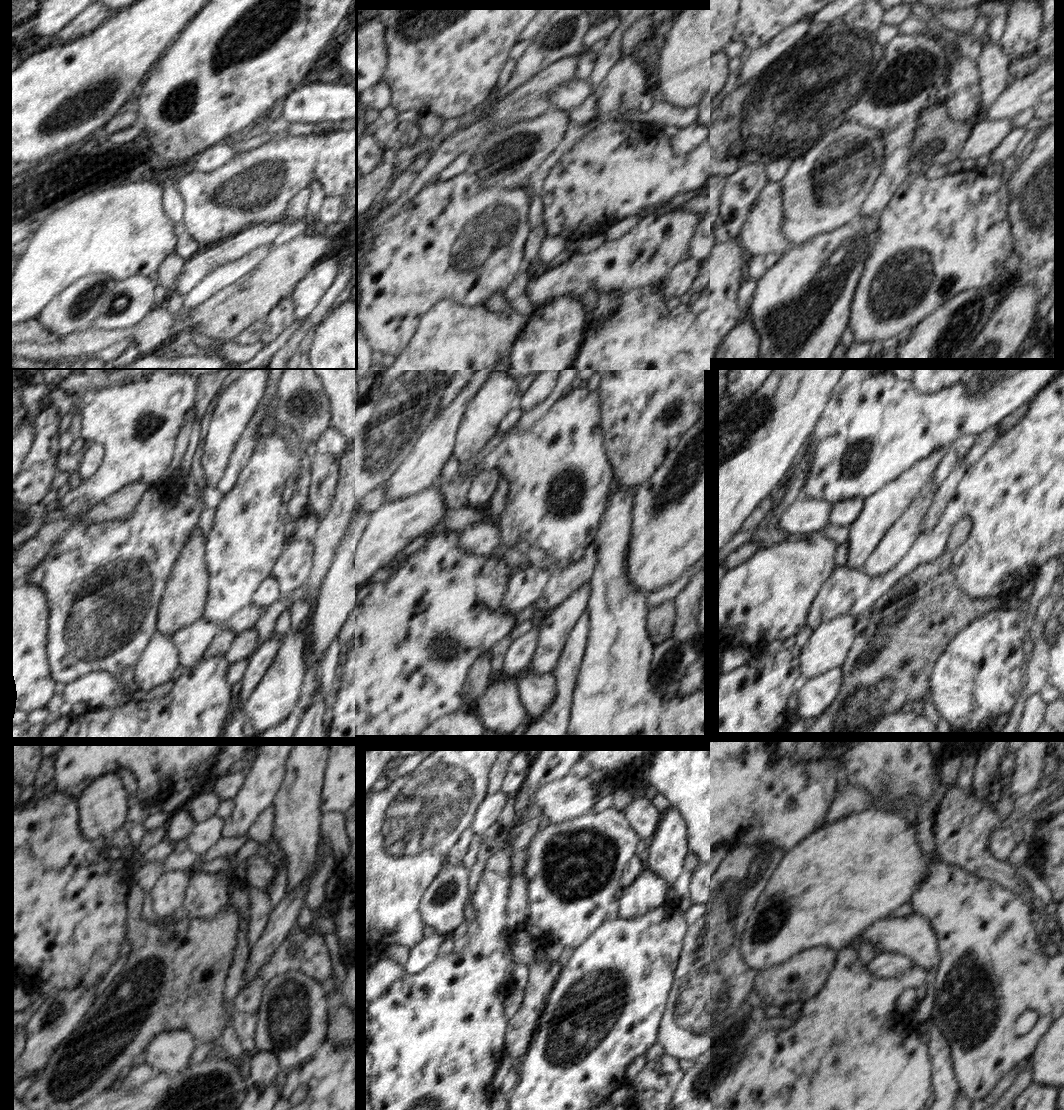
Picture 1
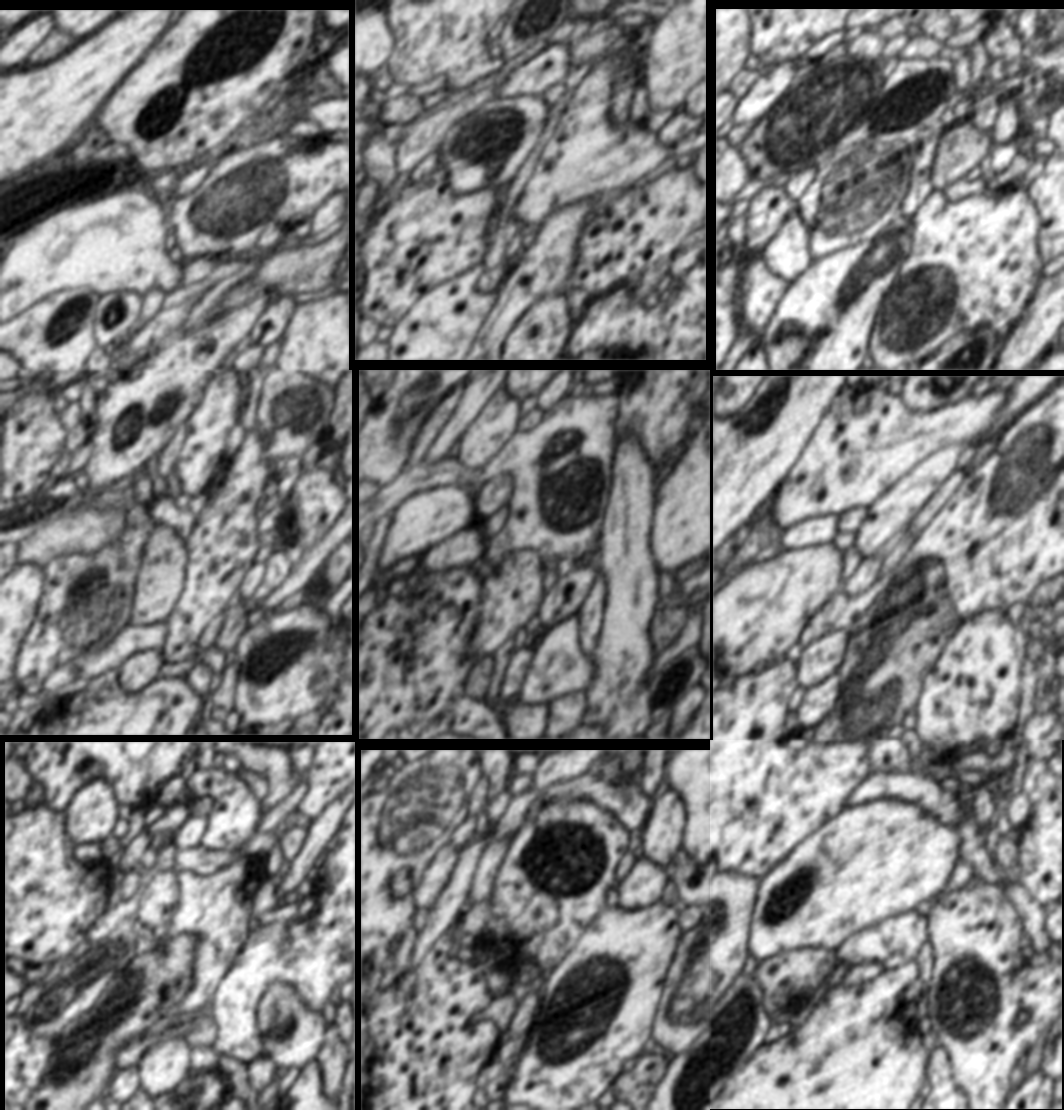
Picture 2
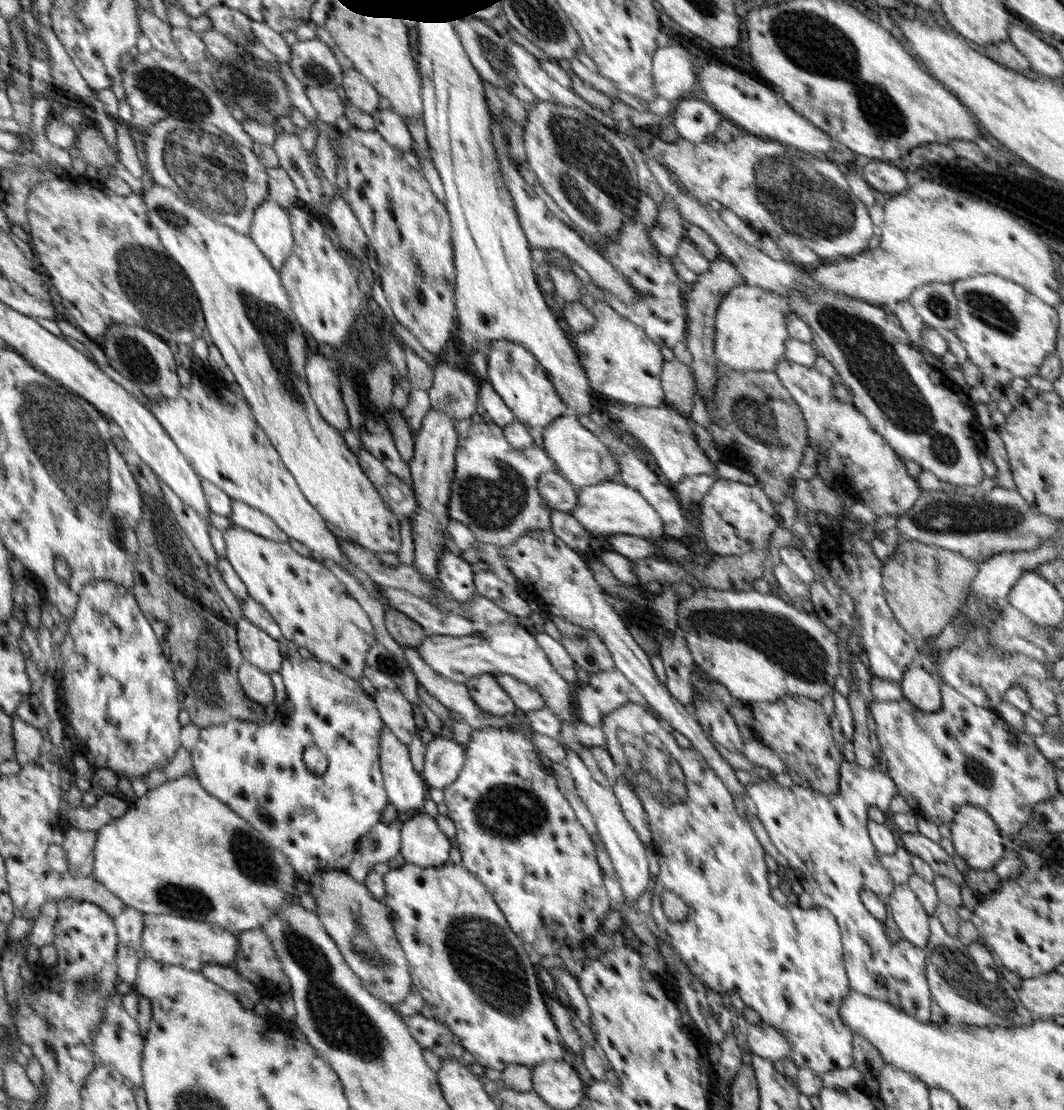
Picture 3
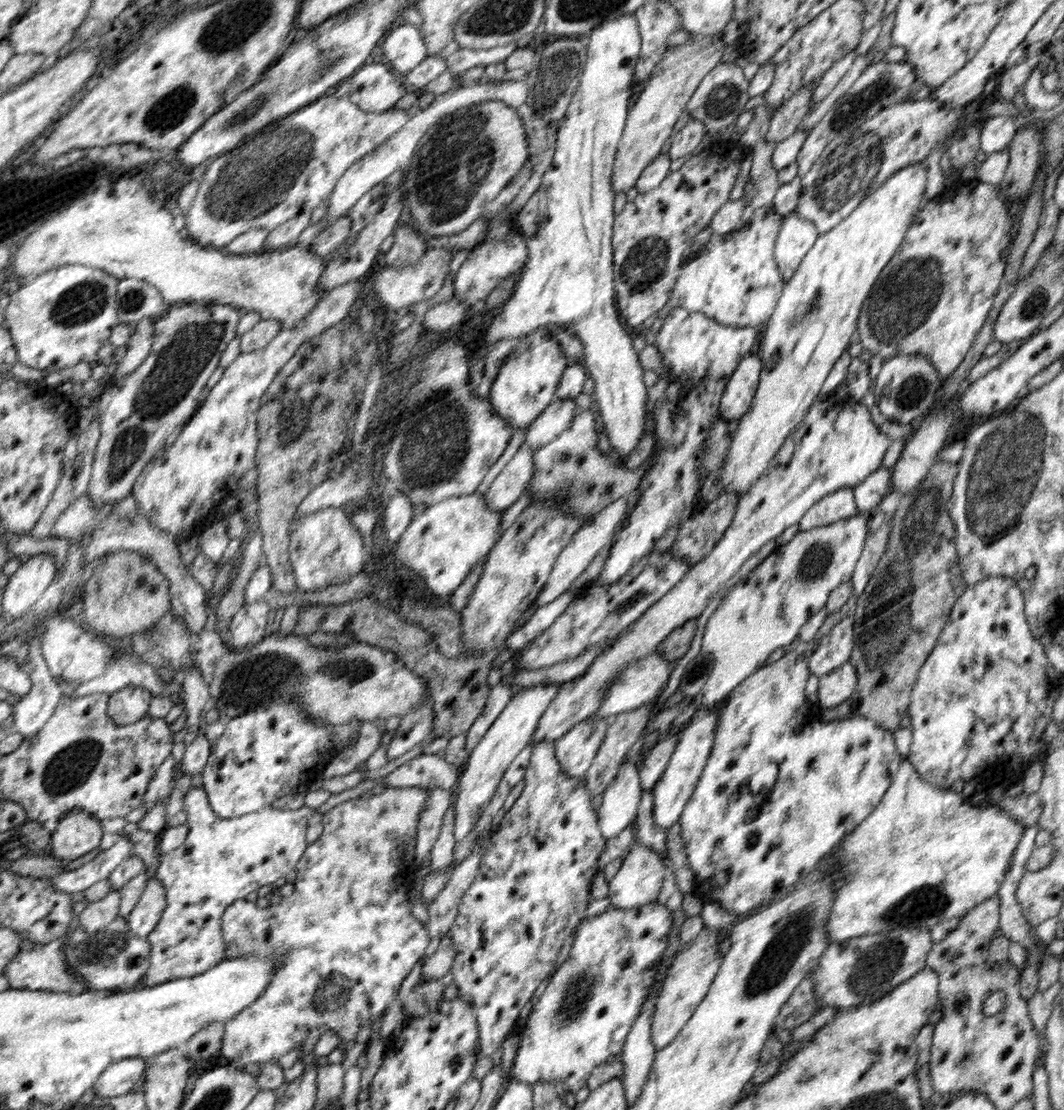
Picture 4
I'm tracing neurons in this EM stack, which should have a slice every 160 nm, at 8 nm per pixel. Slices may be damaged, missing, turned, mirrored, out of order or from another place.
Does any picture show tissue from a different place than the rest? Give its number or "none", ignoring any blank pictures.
none

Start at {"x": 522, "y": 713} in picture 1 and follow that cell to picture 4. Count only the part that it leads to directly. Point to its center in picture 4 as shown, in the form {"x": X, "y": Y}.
{"x": 832, "y": 448}

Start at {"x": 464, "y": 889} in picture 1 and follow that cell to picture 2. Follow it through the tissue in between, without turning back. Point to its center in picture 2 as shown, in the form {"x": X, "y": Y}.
{"x": 438, "y": 878}

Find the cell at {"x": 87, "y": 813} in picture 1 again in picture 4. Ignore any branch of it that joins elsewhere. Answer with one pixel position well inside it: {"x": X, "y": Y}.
{"x": 78, "y": 834}

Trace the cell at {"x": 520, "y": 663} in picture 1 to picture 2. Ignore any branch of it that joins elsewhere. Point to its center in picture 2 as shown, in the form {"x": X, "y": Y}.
{"x": 521, "y": 661}

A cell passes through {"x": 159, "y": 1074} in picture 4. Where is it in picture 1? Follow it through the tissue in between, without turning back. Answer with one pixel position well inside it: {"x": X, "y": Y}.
{"x": 170, "y": 1052}

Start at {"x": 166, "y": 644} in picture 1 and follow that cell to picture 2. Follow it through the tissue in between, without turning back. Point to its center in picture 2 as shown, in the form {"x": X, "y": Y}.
{"x": 225, "y": 538}

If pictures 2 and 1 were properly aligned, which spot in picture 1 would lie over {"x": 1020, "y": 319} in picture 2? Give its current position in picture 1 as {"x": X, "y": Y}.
{"x": 1003, "y": 298}

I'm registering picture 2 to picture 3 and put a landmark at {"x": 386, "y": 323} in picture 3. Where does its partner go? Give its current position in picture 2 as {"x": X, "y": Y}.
{"x": 666, "y": 303}

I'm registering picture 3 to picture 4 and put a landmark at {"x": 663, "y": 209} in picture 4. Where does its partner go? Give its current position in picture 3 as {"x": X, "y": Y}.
{"x": 394, "y": 190}

